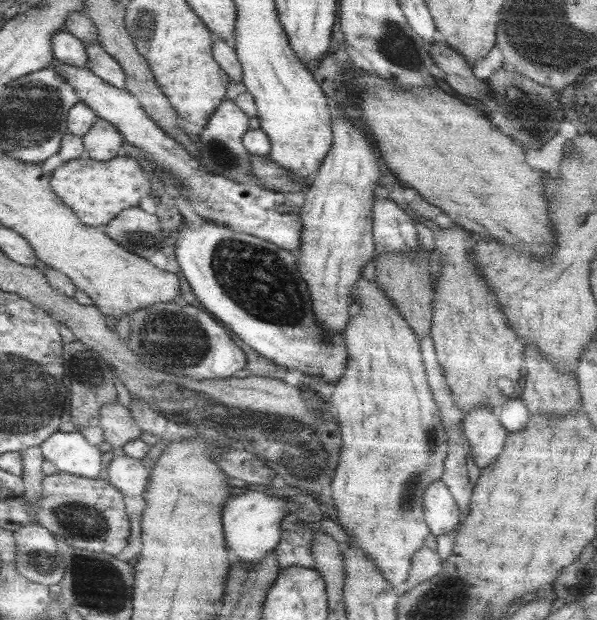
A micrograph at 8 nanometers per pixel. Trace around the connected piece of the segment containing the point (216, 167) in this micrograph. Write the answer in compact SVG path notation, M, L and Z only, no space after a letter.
M224 98L224 102L214 110L214 114L208 118L204 130L196 136L198 156L196 164L212 174L212 176L224 176L226 180L232 180L236 184L246 184L246 178L252 178L252 156L242 146L242 136L248 132L248 116L230 100Z

